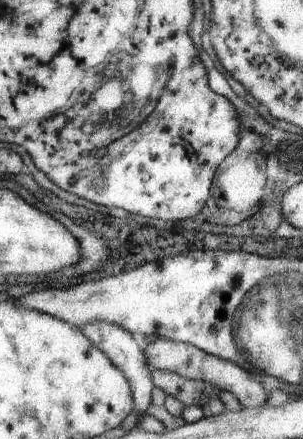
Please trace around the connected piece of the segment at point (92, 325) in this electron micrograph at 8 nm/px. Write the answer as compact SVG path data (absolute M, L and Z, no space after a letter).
M93 320L92 322L83 324L80 327L82 334L95 346L102 351L107 359L127 378L131 388L131 399L133 404L133 412L137 415L139 411L143 411L147 405L151 404L151 390L153 388L150 373L150 367L145 361L145 356L139 345L135 343L131 332L118 325L107 323L104 321Z

